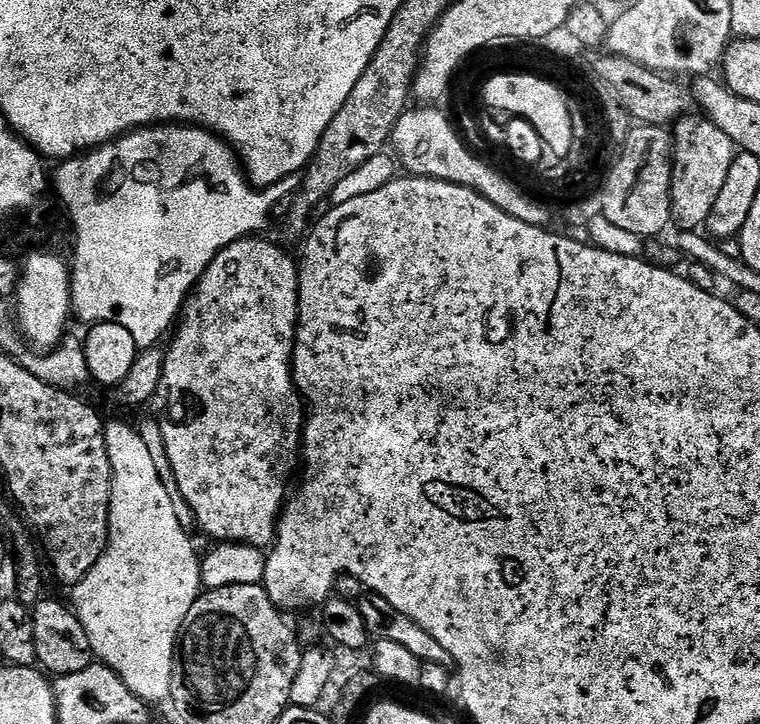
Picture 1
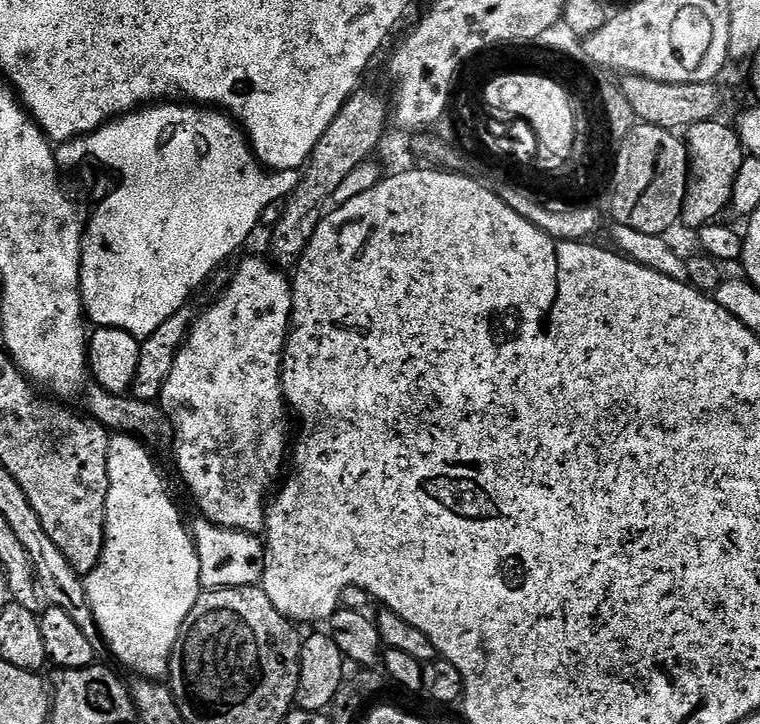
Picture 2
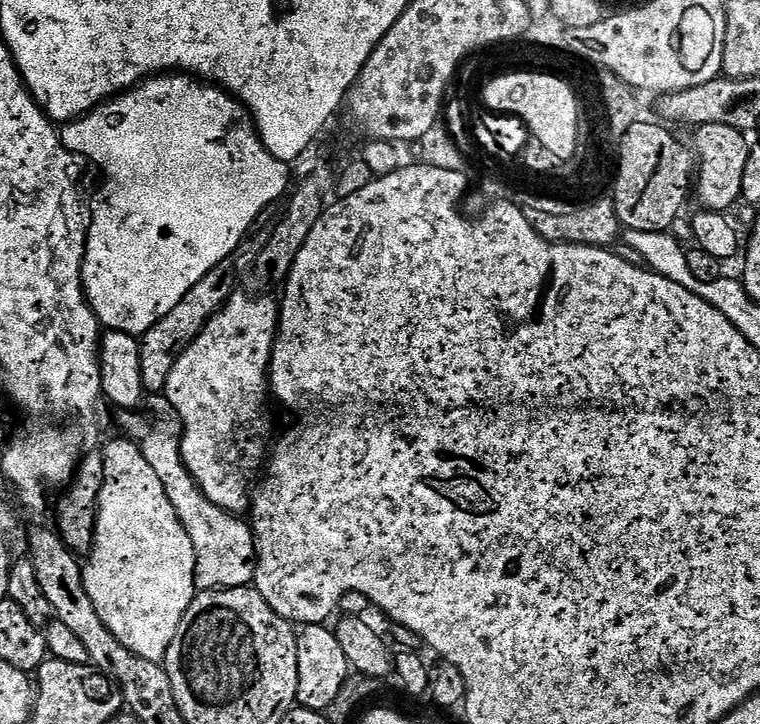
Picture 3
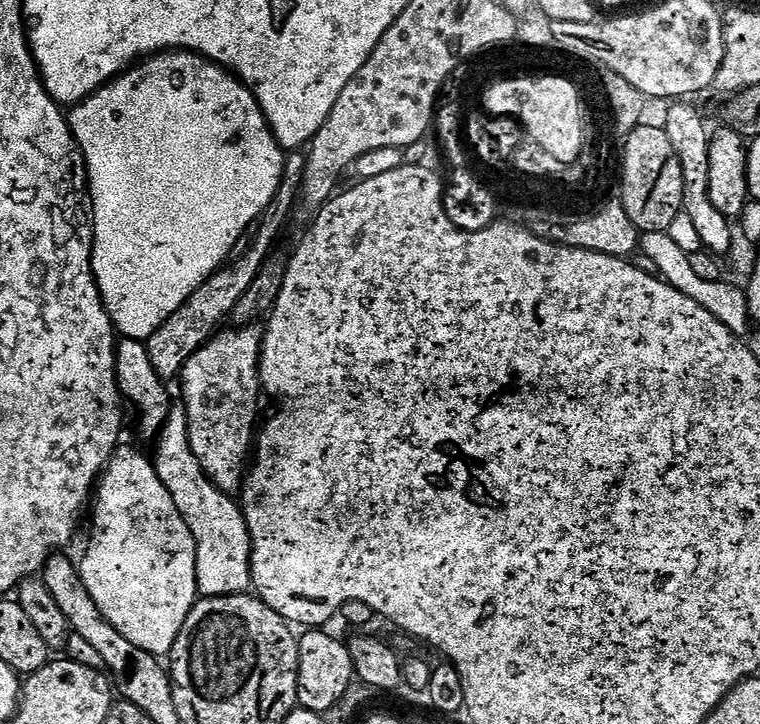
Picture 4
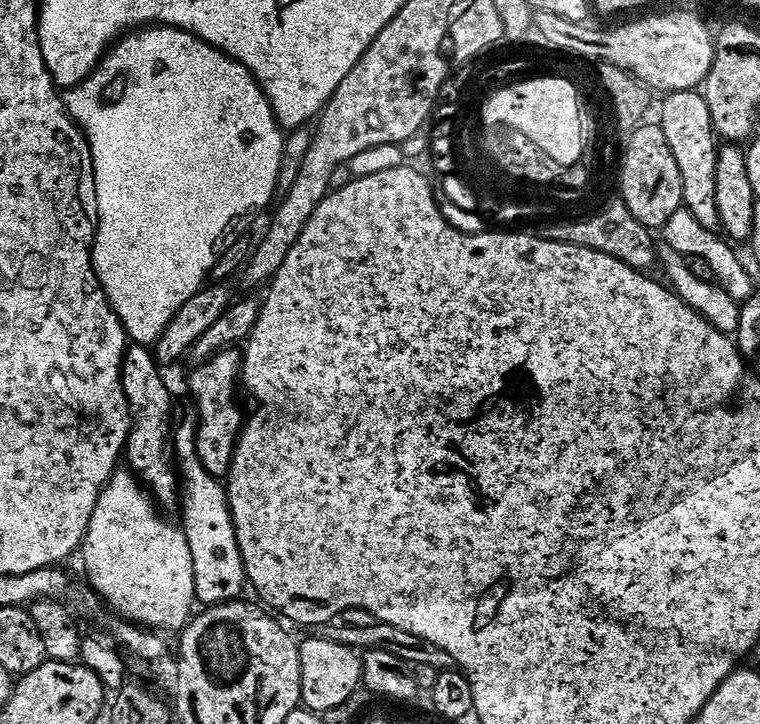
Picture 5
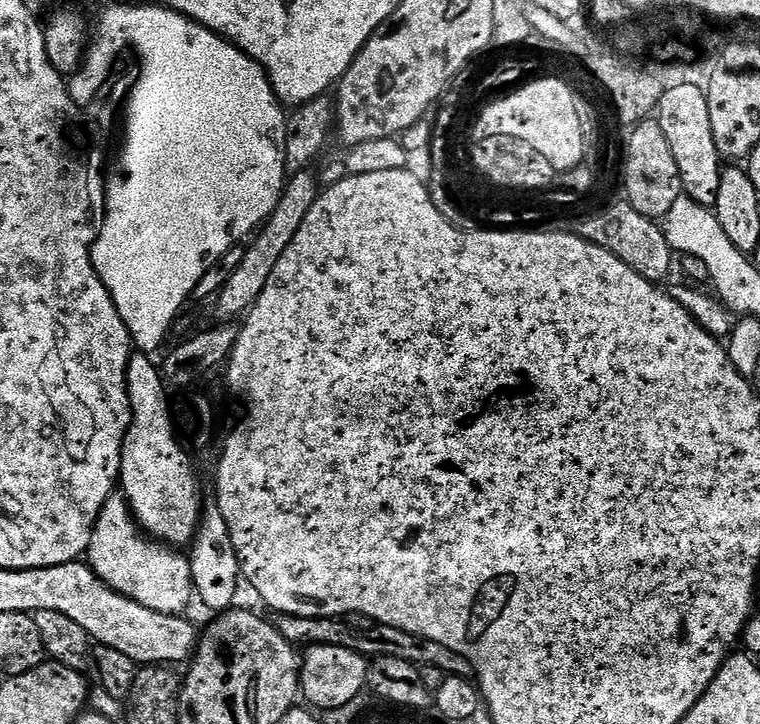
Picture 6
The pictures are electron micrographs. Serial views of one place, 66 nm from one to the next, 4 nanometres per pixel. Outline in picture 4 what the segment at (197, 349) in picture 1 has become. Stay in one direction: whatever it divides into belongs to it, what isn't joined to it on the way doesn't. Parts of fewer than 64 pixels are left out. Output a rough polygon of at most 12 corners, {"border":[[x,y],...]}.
{"border":[[225,327],[178,377],[194,458],[241,491],[258,436],[259,327]]}

